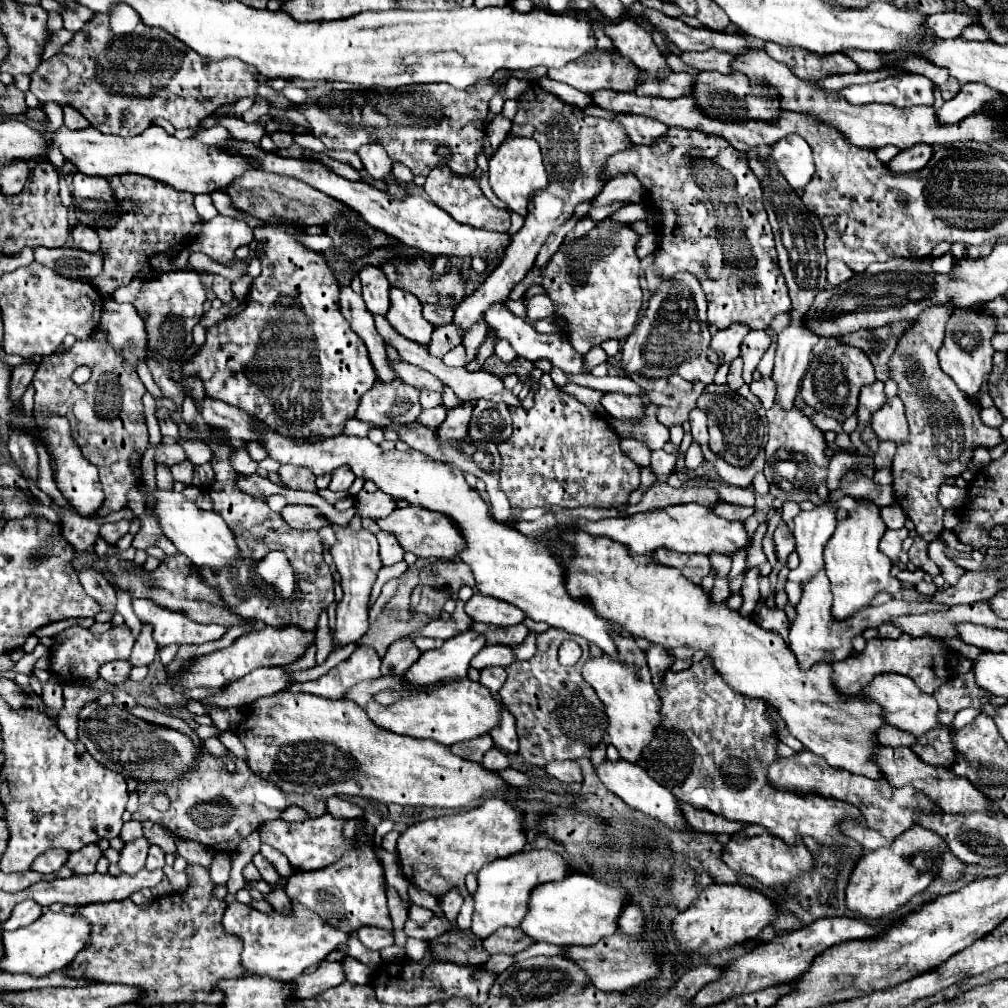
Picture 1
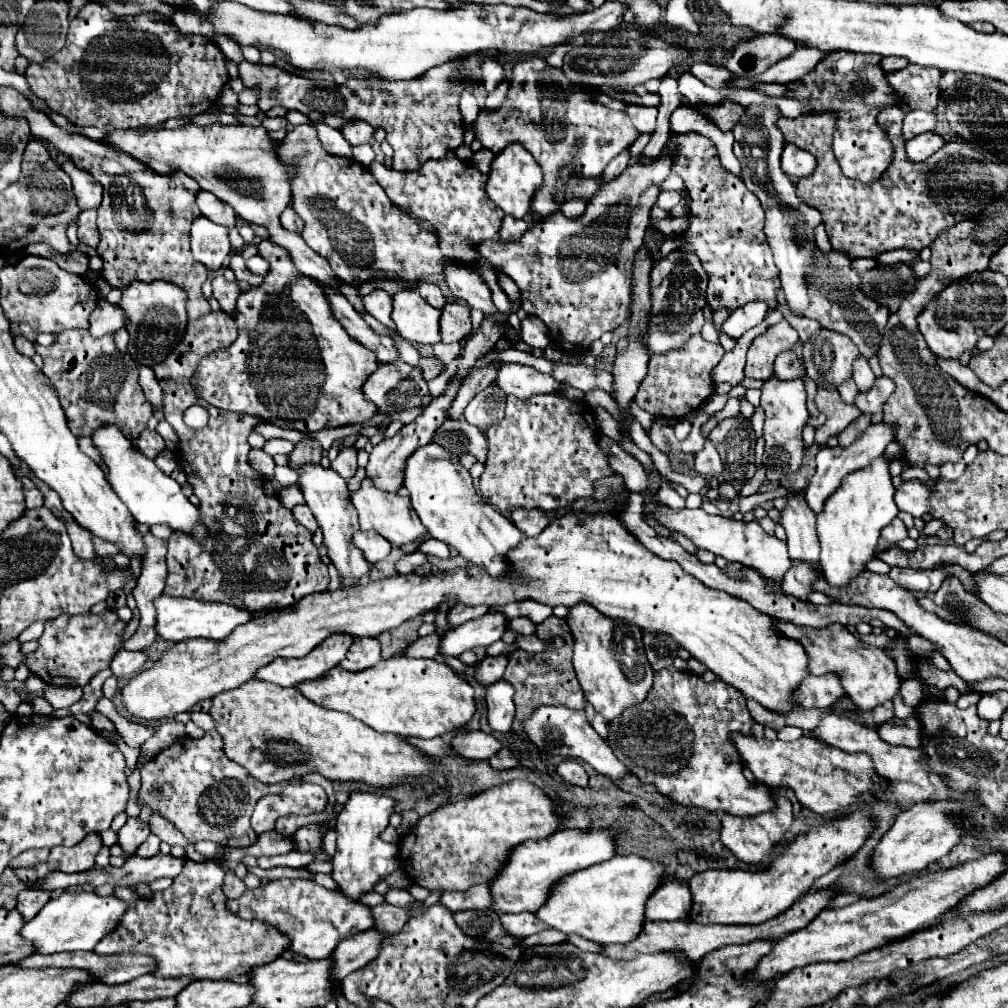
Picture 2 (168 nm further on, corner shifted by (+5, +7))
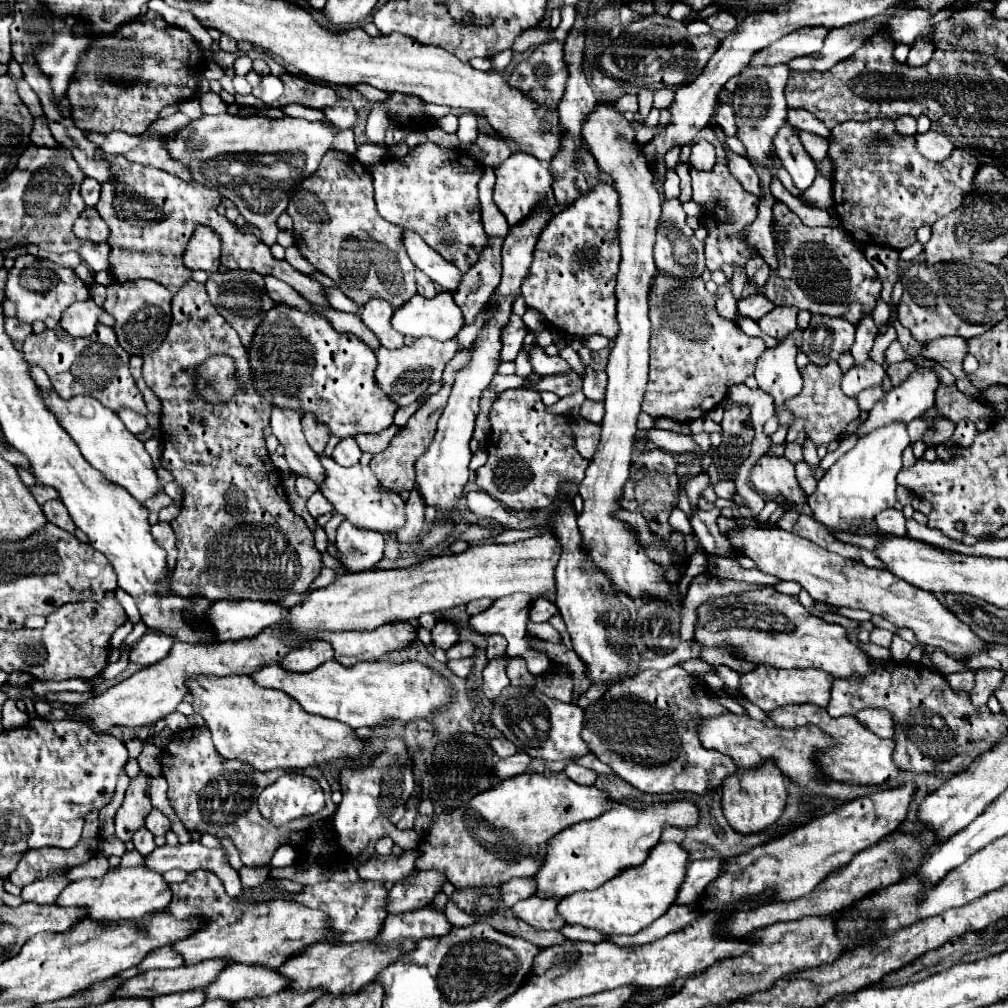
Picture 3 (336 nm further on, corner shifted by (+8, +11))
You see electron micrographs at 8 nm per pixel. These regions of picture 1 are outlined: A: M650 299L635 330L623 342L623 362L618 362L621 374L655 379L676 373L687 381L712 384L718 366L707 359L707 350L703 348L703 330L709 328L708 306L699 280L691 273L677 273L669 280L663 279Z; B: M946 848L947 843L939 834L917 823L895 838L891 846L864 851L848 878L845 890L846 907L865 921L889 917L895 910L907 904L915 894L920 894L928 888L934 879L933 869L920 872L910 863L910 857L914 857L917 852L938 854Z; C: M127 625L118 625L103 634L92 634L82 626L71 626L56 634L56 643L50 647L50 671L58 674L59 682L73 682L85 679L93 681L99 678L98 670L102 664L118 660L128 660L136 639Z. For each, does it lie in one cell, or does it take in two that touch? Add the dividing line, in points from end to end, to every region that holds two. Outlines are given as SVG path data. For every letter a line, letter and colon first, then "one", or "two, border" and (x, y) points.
A: one
B: one
C: one

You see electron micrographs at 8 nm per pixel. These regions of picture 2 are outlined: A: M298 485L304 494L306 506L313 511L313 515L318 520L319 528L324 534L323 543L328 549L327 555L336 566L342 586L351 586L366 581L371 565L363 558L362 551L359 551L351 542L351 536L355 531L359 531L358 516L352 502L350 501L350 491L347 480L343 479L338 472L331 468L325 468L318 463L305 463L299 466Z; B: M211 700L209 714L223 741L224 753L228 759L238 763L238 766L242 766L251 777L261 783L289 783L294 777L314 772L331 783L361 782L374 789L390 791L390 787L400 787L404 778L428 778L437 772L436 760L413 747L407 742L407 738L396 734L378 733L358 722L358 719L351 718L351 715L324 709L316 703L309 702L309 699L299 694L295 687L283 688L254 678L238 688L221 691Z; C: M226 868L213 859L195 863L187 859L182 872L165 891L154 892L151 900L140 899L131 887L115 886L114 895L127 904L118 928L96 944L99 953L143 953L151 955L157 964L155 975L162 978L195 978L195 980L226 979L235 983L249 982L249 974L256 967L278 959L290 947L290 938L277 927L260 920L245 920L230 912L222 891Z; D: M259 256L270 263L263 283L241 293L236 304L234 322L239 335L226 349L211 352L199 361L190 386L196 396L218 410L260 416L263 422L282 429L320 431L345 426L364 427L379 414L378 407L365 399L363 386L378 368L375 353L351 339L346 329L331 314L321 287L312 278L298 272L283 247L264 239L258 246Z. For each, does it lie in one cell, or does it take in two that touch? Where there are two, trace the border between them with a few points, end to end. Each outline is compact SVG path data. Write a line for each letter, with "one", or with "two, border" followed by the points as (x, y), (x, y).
A: one
B: one
C: one
D: one

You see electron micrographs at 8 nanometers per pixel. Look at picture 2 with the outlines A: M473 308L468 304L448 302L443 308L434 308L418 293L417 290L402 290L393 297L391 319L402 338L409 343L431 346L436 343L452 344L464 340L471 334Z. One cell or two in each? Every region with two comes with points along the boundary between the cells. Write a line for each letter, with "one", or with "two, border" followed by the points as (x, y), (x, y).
A: two, border (443, 308), (440, 315), (441, 341)

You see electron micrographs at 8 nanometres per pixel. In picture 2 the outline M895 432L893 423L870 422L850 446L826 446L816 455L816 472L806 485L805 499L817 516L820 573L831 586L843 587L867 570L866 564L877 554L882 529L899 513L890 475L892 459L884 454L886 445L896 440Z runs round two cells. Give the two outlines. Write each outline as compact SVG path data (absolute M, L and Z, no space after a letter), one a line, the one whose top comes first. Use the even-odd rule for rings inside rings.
M884 420L880 421L880 423L870 422L866 430L850 446L838 445L833 448L827 446L823 449L820 448L820 452L817 453L818 455L815 458L816 472L809 479L805 493L805 499L815 515L822 509L824 501L838 489L845 475L857 471L857 469L862 469L862 467L867 467L873 459L884 453L886 445L896 440L895 432L897 432L897 426L893 423L885 423Z
M884 453L873 459L867 467L850 472L842 478L838 489L824 501L822 509L816 514L816 531L820 545L819 566L820 573L831 586L843 587L850 583L861 571L867 570L870 560L877 554L876 546L881 536L881 531L889 525L894 517L897 517L899 509L894 501L895 487L892 485L892 475L890 475L890 457Z

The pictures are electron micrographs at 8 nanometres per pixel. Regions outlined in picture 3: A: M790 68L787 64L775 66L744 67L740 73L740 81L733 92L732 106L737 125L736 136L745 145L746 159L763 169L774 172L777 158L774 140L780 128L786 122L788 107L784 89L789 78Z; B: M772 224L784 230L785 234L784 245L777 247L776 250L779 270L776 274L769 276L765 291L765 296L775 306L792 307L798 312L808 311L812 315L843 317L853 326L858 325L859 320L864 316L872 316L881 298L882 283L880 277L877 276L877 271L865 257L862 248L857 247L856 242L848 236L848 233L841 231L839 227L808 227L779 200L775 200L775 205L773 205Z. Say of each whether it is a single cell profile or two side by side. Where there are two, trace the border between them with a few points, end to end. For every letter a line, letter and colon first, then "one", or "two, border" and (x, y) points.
A: one
B: one

